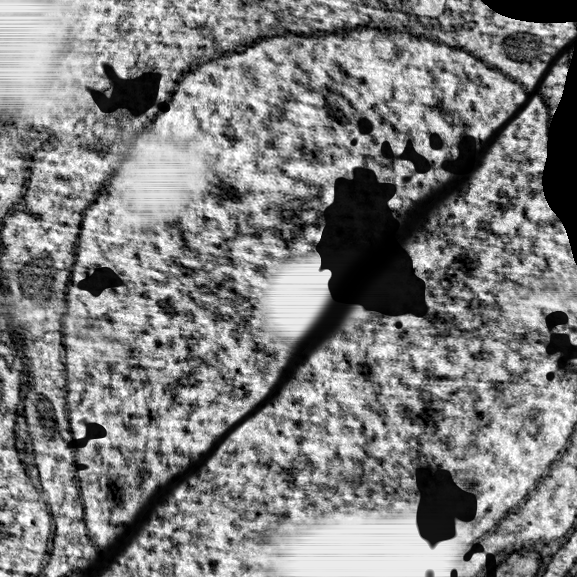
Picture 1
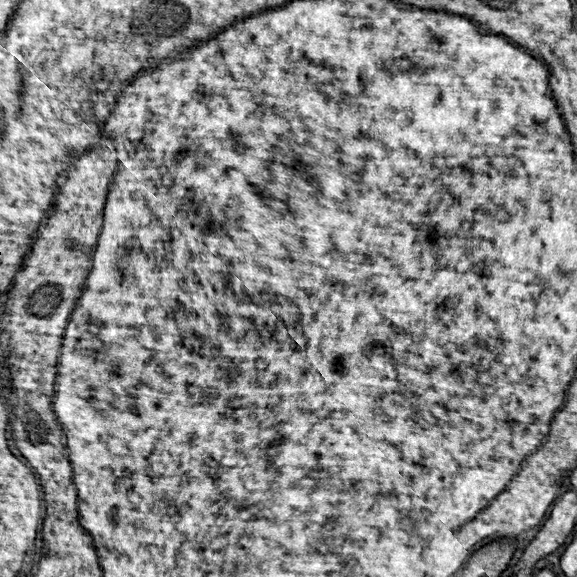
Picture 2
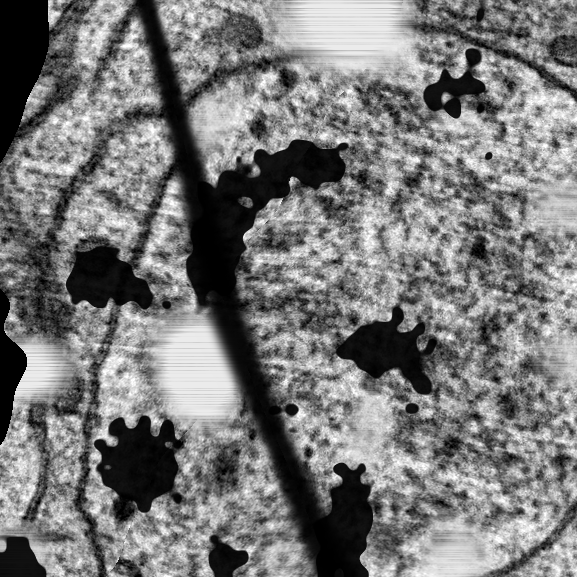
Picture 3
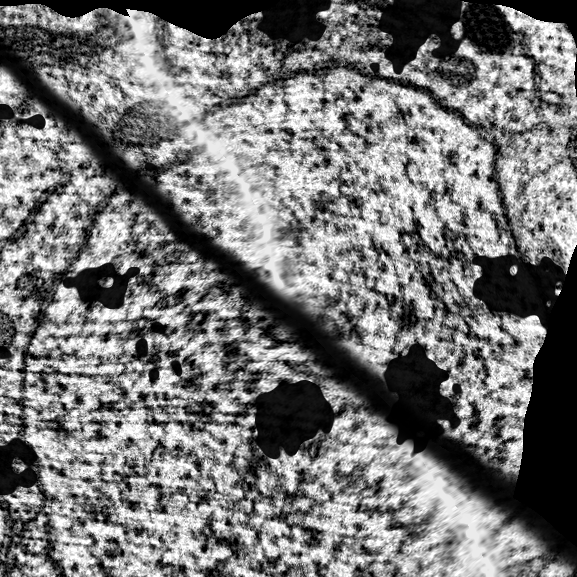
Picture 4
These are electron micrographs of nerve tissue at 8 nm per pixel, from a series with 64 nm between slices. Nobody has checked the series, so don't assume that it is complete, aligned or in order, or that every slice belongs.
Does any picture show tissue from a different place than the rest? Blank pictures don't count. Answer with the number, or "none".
none

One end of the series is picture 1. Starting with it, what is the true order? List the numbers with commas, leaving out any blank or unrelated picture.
1, 3, 2, 4

